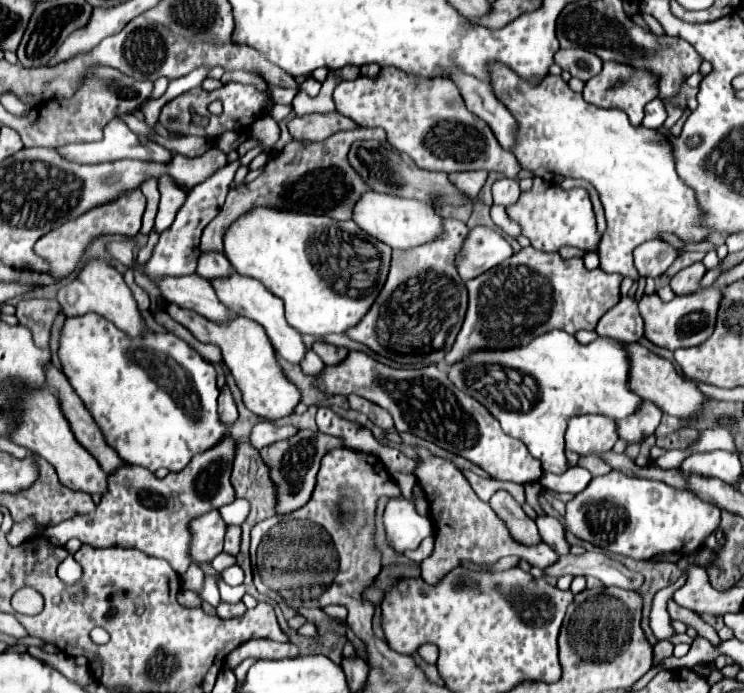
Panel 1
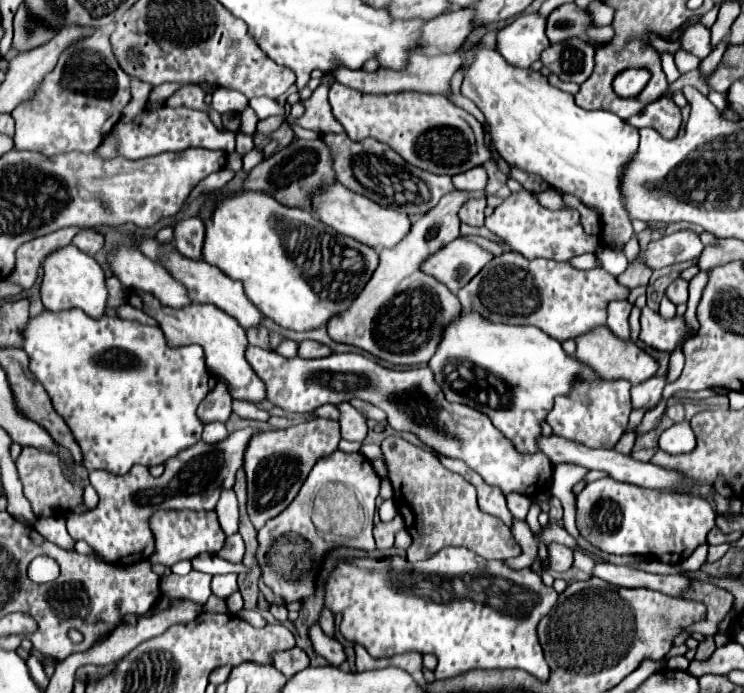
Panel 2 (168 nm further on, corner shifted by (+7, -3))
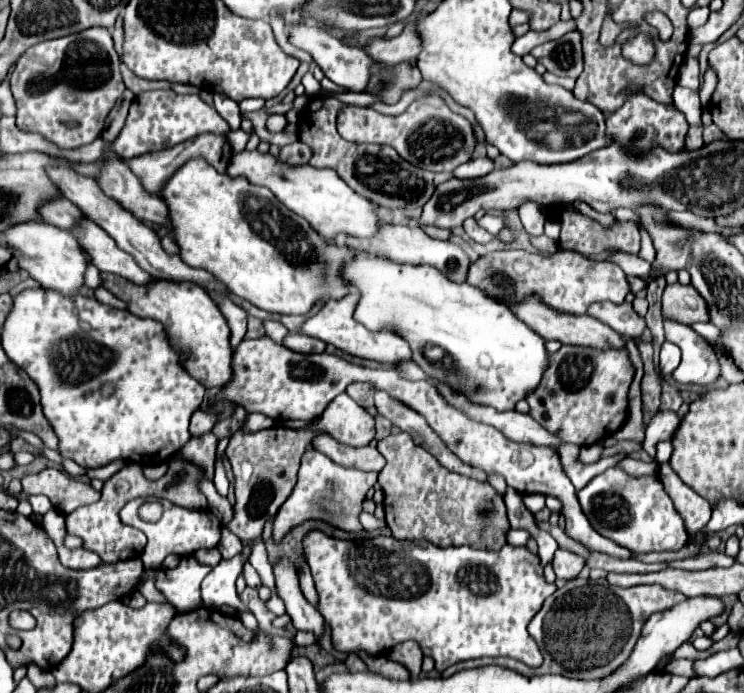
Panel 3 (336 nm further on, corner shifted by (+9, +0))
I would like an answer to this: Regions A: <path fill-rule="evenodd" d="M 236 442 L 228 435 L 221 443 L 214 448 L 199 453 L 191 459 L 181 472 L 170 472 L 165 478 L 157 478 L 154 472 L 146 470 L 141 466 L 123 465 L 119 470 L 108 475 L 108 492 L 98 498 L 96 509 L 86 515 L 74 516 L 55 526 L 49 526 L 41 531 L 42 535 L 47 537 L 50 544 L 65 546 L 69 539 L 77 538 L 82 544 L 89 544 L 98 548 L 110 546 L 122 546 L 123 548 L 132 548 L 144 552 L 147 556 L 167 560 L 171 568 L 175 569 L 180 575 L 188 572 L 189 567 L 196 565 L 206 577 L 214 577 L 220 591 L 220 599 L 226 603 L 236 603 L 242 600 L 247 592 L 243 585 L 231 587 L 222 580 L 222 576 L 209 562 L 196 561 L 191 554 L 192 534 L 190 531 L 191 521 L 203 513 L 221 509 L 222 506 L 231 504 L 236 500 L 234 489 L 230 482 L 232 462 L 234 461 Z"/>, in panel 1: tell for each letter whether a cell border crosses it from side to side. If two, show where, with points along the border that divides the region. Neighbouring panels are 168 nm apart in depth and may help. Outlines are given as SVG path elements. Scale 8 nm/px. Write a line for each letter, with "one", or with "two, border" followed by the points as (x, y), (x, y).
A: one

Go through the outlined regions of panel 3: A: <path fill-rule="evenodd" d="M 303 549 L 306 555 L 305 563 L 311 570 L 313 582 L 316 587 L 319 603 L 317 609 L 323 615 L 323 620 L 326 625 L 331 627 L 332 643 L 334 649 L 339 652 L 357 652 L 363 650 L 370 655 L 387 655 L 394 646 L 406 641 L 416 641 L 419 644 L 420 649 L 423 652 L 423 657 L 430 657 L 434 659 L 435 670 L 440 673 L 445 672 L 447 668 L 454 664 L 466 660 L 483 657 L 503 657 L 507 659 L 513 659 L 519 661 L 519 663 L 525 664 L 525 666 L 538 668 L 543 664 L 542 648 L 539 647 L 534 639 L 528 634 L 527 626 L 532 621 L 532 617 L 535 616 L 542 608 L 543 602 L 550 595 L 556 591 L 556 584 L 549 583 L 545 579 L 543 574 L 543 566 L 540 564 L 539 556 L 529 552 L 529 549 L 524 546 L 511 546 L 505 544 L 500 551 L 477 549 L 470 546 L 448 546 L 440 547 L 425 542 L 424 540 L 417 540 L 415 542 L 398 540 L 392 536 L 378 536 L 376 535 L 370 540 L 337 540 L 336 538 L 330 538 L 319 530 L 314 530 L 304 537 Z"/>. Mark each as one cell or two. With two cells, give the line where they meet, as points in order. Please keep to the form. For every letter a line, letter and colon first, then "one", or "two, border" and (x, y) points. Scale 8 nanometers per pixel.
A: one

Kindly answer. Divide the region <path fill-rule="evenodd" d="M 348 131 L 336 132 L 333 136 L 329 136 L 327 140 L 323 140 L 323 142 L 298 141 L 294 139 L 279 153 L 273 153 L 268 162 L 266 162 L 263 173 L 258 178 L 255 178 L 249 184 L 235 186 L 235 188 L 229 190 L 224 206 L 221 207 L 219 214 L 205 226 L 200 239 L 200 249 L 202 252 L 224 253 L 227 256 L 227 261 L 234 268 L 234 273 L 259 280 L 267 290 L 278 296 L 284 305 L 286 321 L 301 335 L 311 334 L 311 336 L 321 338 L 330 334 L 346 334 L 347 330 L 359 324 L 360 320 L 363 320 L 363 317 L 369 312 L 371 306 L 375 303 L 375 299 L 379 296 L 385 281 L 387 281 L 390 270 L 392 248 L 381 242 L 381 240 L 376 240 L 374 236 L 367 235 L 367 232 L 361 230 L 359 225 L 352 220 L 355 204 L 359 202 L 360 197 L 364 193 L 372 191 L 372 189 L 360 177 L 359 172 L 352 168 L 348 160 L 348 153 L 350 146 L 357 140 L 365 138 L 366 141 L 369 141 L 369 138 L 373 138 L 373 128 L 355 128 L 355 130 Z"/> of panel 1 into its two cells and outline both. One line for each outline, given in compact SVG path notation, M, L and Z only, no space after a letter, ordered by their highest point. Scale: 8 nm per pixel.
M355 128L355 130L348 131L336 132L333 136L329 136L327 140L323 140L323 142L298 141L294 139L283 150L279 151L279 153L273 153L268 162L266 162L267 164L263 173L258 178L255 178L249 184L235 186L235 188L229 190L224 206L221 207L219 214L203 229L200 239L200 249L202 252L224 253L223 239L227 228L231 227L231 224L237 219L243 215L247 215L247 212L251 212L254 208L274 208L274 210L285 212L323 215L329 217L329 219L338 221L352 220L355 204L359 202L360 197L364 193L372 191L372 189L360 177L359 172L355 171L355 168L352 168L348 160L348 153L350 146L357 140L365 138L366 141L369 141L369 138L373 138L373 128Z
M254 208L227 228L224 254L234 273L259 280L282 300L285 319L301 335L324 337L346 334L359 324L379 296L388 278L392 248L367 235L353 220L338 221L323 215L285 212L274 208Z

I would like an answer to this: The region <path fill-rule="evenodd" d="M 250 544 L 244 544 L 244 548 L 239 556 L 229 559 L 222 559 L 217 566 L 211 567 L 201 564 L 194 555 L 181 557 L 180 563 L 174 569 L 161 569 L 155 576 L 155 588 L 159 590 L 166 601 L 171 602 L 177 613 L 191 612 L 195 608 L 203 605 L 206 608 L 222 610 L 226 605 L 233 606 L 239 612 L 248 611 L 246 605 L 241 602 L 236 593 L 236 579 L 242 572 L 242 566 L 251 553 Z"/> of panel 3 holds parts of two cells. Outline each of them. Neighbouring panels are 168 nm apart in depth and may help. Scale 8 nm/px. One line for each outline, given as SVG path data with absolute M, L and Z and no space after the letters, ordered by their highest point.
M244 544L243 551L239 556L222 559L217 566L212 567L201 584L203 606L222 610L224 606L229 605L239 612L248 611L236 593L236 579L243 570L244 562L249 558L250 549L250 544Z
M194 555L181 557L176 568L157 571L155 588L172 603L177 613L191 612L203 605L201 584L211 570L211 566L201 564Z

